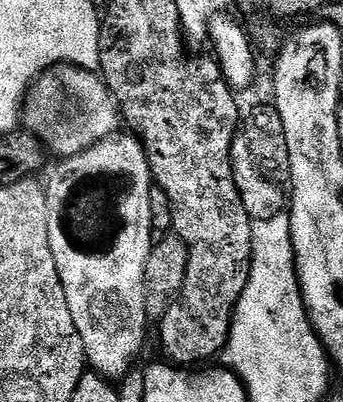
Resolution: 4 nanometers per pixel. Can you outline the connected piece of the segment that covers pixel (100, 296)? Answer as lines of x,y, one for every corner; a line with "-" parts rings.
121,132
56,164
45,186
51,256
55,256
55,268
59,268
71,320
75,320
75,328
83,340
86,363
101,377
118,380
132,368
137,353
145,346
145,329
151,326
145,304
147,256
155,241
151,224
149,158
140,138

